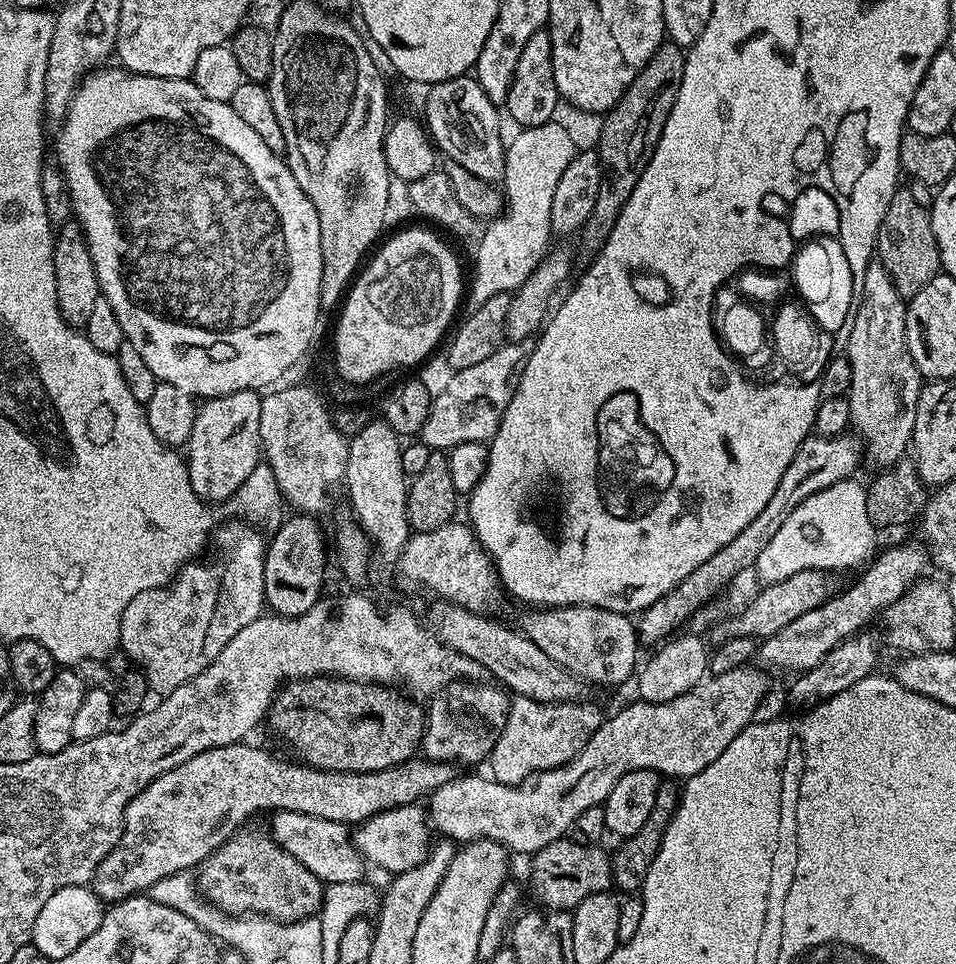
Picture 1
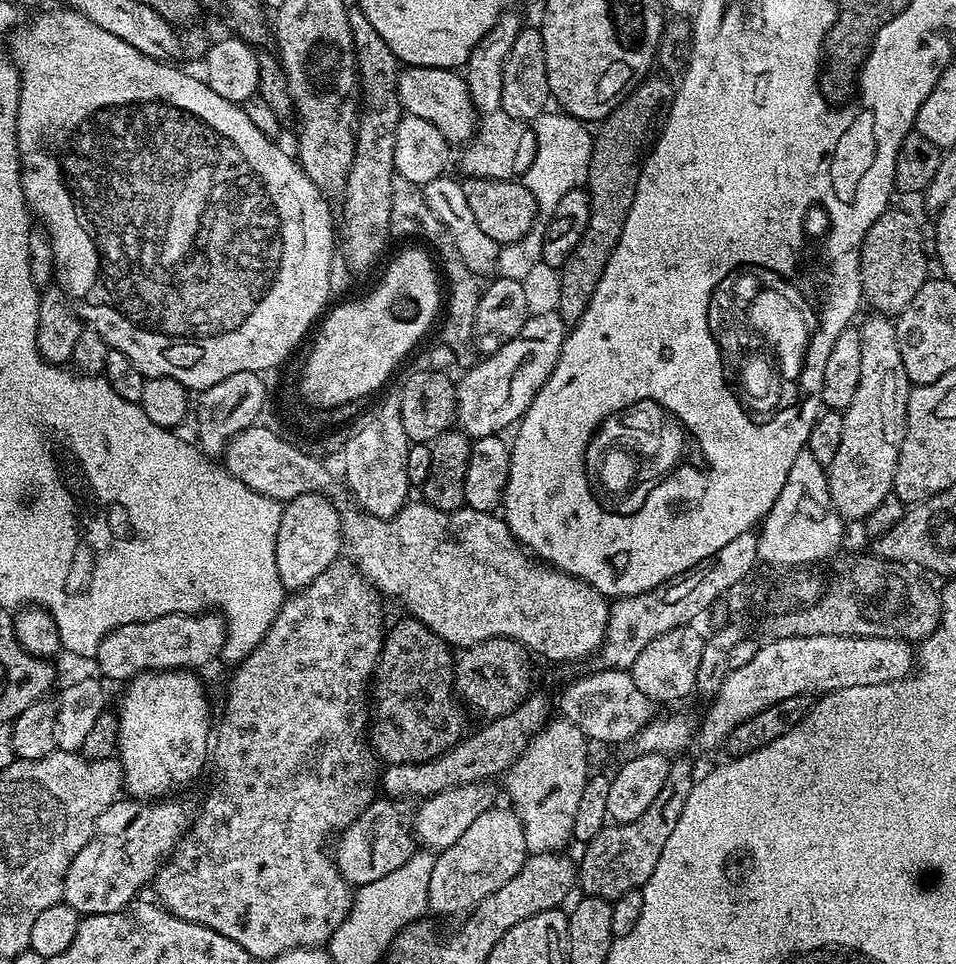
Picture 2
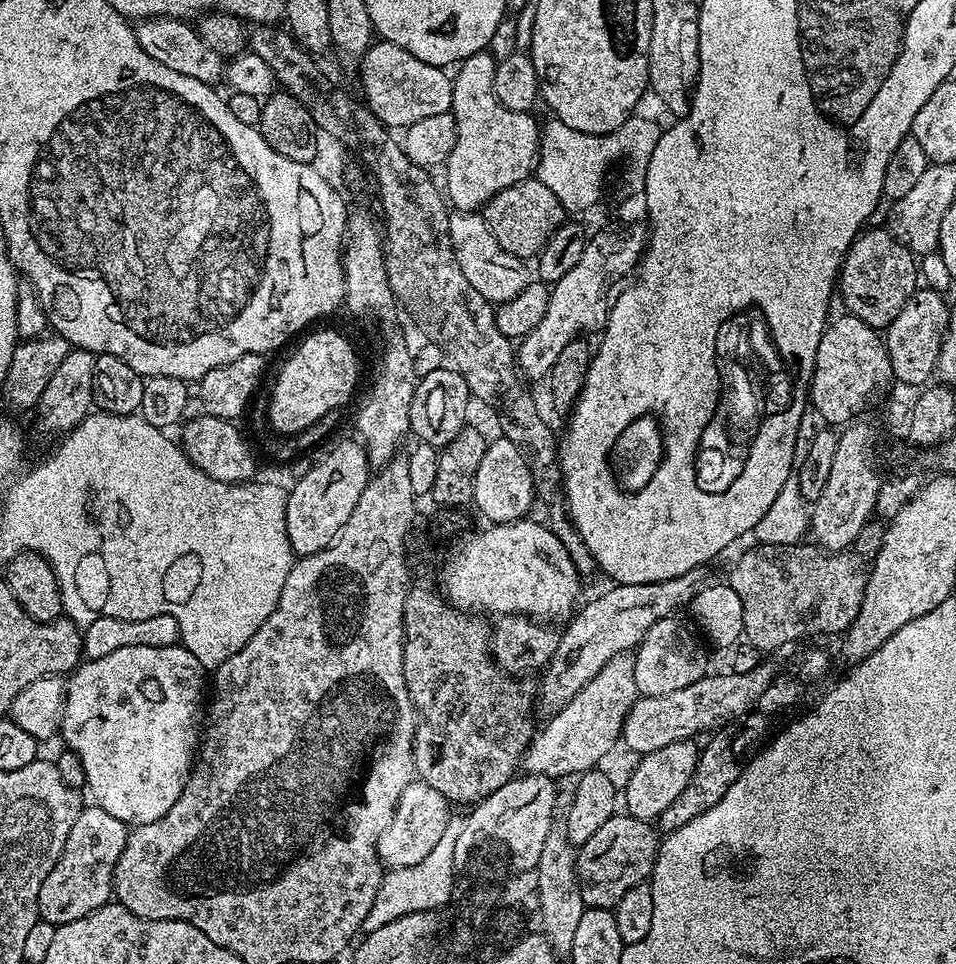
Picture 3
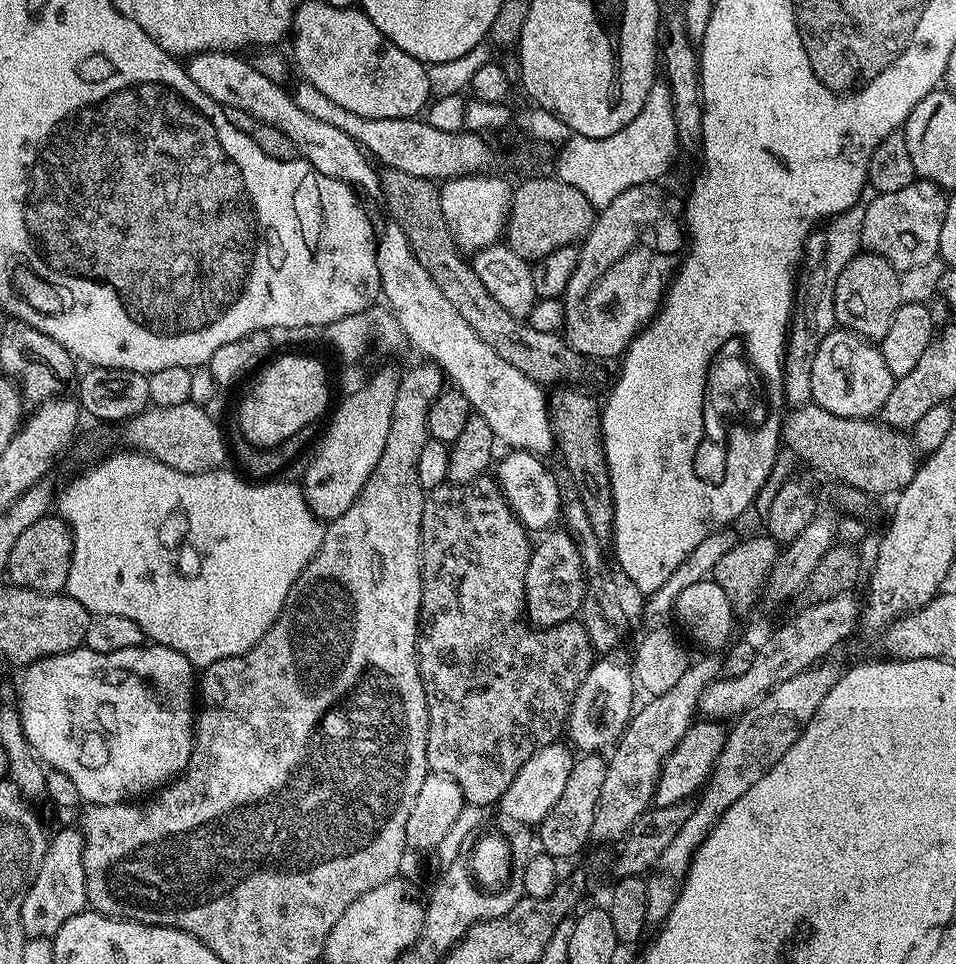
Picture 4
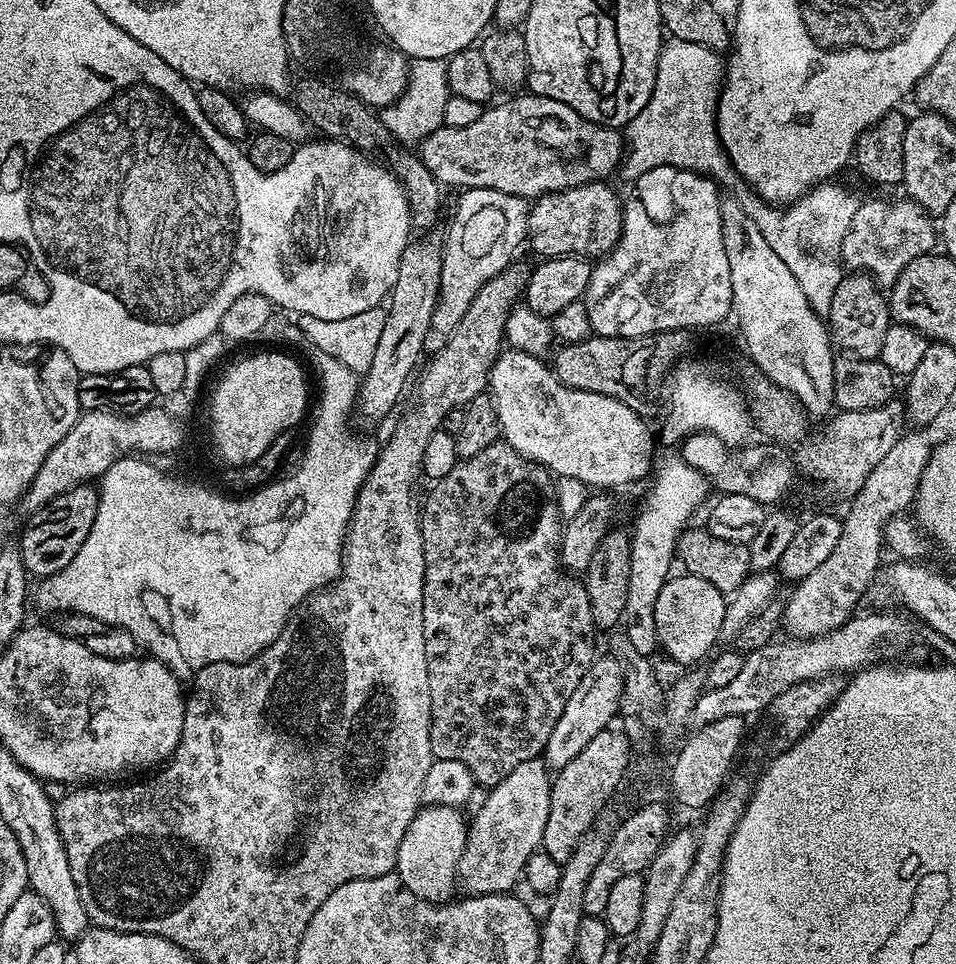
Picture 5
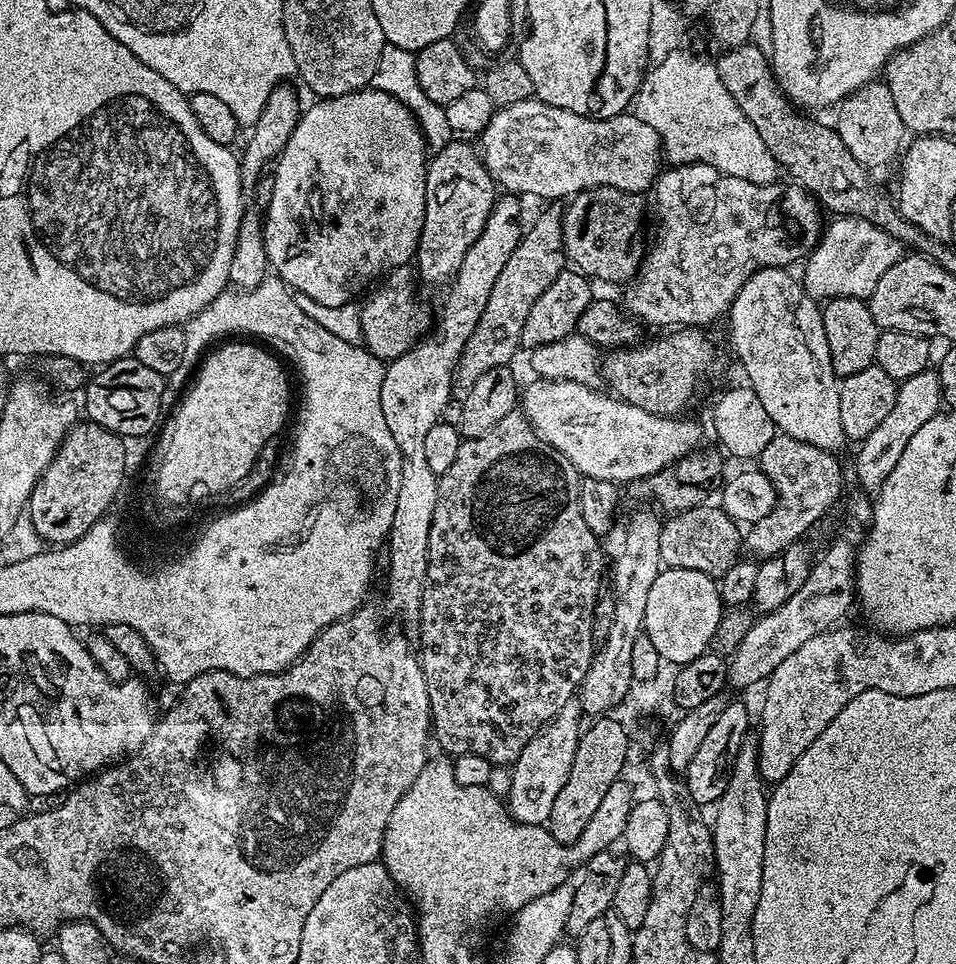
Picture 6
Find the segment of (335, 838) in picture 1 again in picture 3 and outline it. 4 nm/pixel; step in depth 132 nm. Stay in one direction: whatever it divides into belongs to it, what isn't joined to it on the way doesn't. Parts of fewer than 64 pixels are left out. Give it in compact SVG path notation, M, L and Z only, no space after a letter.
M413 778L410 786L402 790L402 798L398 798L398 806L394 810L394 818L390 818L390 826L382 830L376 843L376 853L380 856L380 863L385 869L401 868L402 866L418 866L439 840L448 825L450 815L450 801L434 786L426 786L419 778Z

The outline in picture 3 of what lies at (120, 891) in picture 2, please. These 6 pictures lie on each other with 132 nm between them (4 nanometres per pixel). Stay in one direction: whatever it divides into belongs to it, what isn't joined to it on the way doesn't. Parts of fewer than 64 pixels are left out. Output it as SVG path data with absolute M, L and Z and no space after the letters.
M95 806L81 807L78 822L70 826L70 838L66 838L64 853L54 862L54 870L46 874L46 882L42 882L42 890L38 894L39 919L51 924L65 924L74 922L74 918L86 918L94 910L109 903L113 899L112 875L116 869L118 858L128 841L129 825L123 824L114 814L106 814L106 810Z

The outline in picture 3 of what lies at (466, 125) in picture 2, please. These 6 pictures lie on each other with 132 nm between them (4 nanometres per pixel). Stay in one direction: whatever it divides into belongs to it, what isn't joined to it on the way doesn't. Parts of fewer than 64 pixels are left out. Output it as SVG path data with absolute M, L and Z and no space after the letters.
M389 40L373 43L360 59L358 70L364 104L389 129L403 130L422 118L452 110L452 76L445 69L422 62L422 58L414 58L414 54L402 50L402 46L394 46Z

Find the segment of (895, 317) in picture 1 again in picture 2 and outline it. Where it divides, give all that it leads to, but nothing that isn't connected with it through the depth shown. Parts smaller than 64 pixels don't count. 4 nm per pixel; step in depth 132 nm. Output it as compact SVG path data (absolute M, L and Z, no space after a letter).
M868 314L864 325L859 325L862 342L862 374L858 378L858 390L854 390L854 398L850 398L850 406L843 409L842 443L838 446L838 454L826 466L828 473L828 493L832 499L832 507L845 521L862 522L892 492L894 470L898 466L898 454L904 437L906 426L906 406L910 381L906 374L906 366L902 366L902 354L898 354L898 338L895 323L883 314Z

